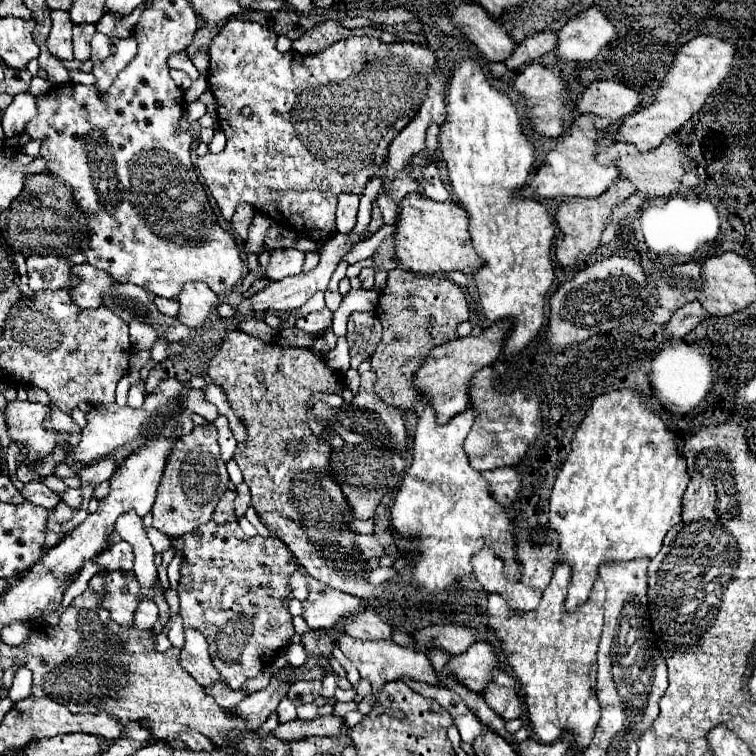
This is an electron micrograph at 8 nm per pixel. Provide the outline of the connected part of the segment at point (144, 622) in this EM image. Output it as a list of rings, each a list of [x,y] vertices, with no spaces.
[[[150,598],[150,602],[140,602],[136,608],[136,622],[140,628],[152,628],[154,622],[158,620],[158,606],[156,602]]]

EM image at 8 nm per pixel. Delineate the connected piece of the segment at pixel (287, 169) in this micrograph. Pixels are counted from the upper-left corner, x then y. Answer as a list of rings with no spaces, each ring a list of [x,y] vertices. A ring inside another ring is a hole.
[[[228,20],[222,28],[220,34],[210,42],[210,68],[208,68],[208,88],[216,98],[218,104],[218,124],[226,134],[226,148],[220,154],[206,154],[200,156],[196,166],[198,172],[202,174],[202,178],[206,180],[208,190],[212,192],[224,220],[232,220],[238,204],[250,204],[252,208],[256,208],[258,212],[262,212],[264,216],[268,216],[270,220],[278,222],[280,226],[292,230],[298,238],[312,238],[312,240],[328,240],[332,238],[338,230],[336,230],[336,196],[346,192],[346,194],[362,194],[366,182],[370,180],[370,176],[376,174],[376,170],[380,168],[380,164],[386,158],[388,152],[388,144],[398,136],[398,132],[408,124],[408,120],[412,120],[412,116],[416,114],[416,108],[420,104],[420,100],[424,98],[426,92],[426,84],[424,80],[428,78],[428,72],[432,72],[432,68],[436,68],[436,56],[432,50],[416,46],[412,42],[394,42],[394,44],[384,44],[376,38],[368,38],[368,36],[352,36],[348,40],[340,40],[336,44],[332,44],[330,48],[326,48],[324,52],[318,54],[300,54],[296,50],[290,50],[286,54],[276,50],[276,34],[270,32],[268,28],[256,24],[256,22],[244,22],[244,20]],[[362,58],[368,58],[366,64],[362,64]],[[244,106],[252,108],[252,116],[244,118],[240,114],[240,110]]]

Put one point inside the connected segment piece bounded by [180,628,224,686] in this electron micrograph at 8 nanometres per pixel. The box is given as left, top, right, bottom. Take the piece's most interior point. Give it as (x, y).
(194, 656)

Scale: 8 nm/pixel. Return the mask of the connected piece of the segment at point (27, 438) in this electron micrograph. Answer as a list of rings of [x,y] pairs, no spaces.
[[[12,400],[4,414],[10,438],[22,442],[28,448],[30,458],[44,458],[62,442],[60,432],[44,428],[44,420],[50,416],[50,408],[44,404]]]

